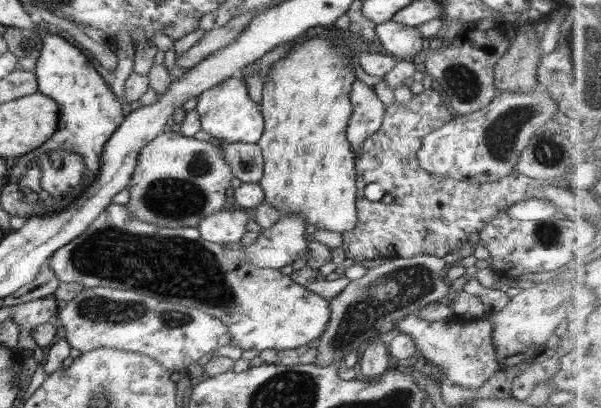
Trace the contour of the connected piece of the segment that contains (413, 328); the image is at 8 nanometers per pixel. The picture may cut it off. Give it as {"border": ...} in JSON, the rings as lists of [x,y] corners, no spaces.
{"border":[[[409,315],[393,325],[392,333],[408,334],[420,356],[428,360],[429,365],[437,366],[445,381],[458,384],[468,390],[482,388],[484,382],[498,370],[496,350],[492,345],[493,326],[484,320],[467,321],[457,317],[428,322],[417,315]]]}

